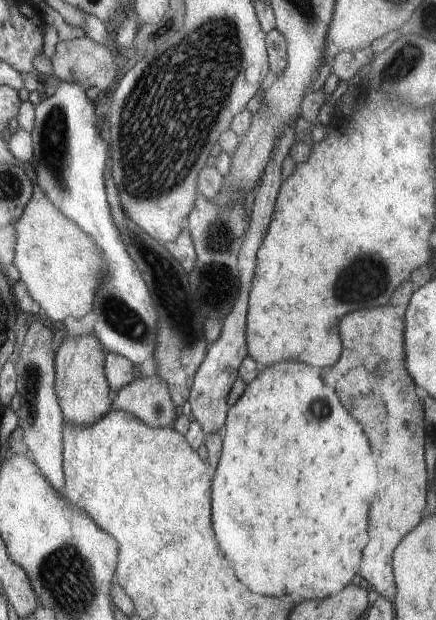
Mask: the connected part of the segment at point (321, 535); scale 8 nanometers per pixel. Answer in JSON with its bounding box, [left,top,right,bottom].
[210,361,377,602]

